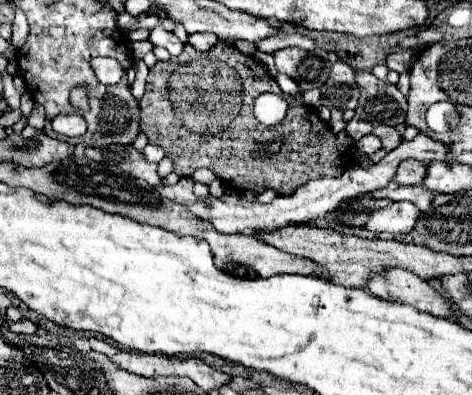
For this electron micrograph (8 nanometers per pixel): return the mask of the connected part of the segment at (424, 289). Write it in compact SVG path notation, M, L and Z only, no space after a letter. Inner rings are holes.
M391 268L391 270L383 272L383 274L375 274L369 280L367 288L369 288L369 292L373 296L379 296L383 300L409 304L409 306L413 306L417 310L423 310L423 312L431 314L431 316L455 320L453 304L447 302L425 280L421 280L419 276L415 276L415 274L407 272L407 270Z

